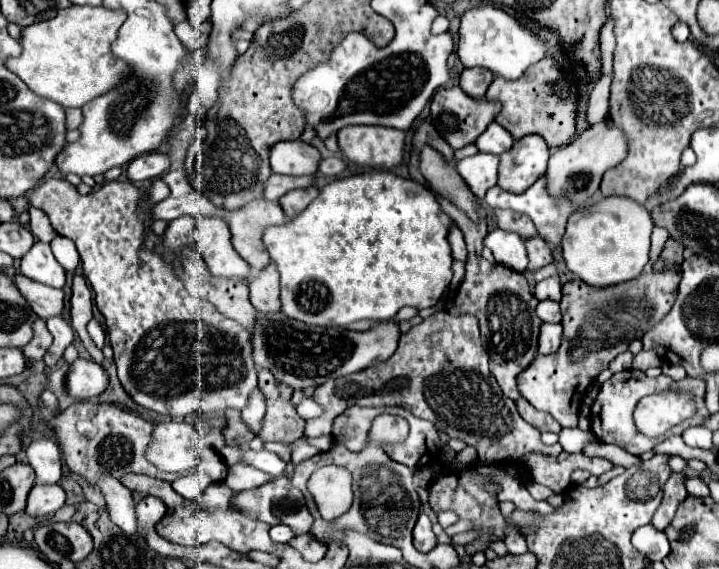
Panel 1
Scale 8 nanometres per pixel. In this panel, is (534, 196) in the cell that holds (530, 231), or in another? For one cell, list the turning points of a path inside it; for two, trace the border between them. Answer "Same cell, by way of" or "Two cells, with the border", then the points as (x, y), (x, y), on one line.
Two cells, with the border (493, 211), (495, 209), (512, 209), (515, 213), (530, 217), (538, 231), (538, 235)

